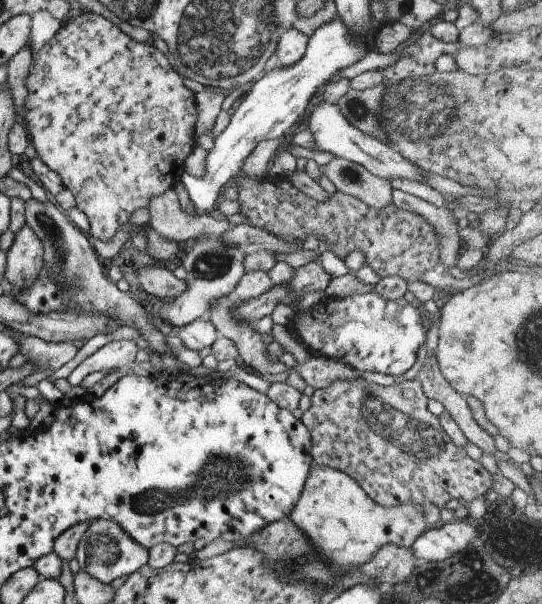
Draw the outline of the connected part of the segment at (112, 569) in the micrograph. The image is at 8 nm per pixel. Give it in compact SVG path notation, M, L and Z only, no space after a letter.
M96 519L90 521L83 537L79 539L74 558L77 560L79 570L101 583L108 584L113 579L131 575L145 565L148 550L135 543L114 521Z

